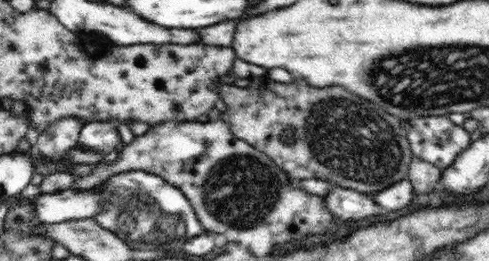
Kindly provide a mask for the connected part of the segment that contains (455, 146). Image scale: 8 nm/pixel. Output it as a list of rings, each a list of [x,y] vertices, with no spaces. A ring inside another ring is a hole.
[[[424,116],[411,120],[403,120],[408,128],[407,139],[411,145],[413,156],[425,160],[444,169],[451,166],[451,163],[471,144],[470,132],[462,126],[456,125],[449,116]]]

